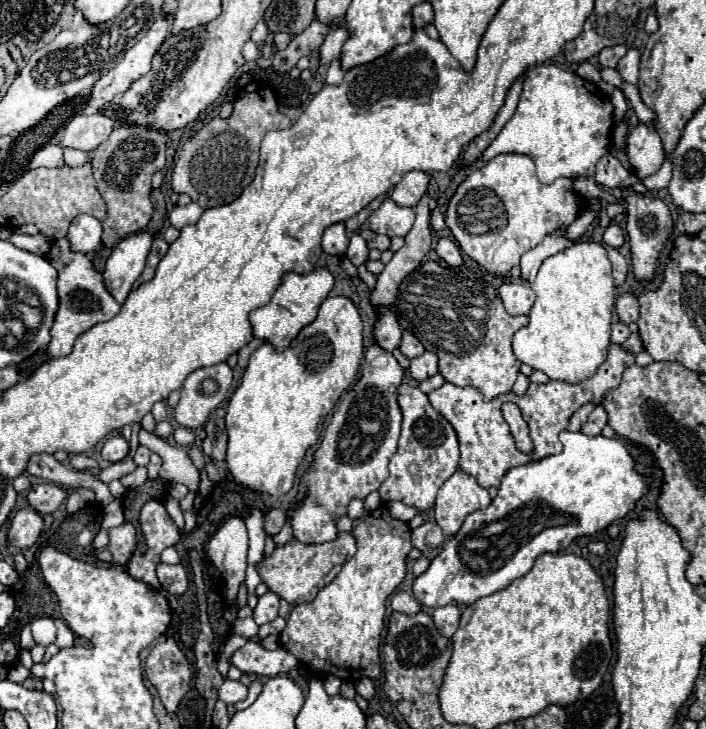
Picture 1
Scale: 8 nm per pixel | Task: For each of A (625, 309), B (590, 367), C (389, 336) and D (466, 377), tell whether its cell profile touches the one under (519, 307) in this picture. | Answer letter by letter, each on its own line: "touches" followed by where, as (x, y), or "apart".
A: apart
B: touches (534, 299)
C: apart
D: touches (505, 308)

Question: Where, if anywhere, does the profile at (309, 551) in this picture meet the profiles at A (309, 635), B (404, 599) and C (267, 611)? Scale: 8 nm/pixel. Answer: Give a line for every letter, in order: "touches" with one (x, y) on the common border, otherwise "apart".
A: touches (336, 573)
B: apart
C: touches (275, 593)

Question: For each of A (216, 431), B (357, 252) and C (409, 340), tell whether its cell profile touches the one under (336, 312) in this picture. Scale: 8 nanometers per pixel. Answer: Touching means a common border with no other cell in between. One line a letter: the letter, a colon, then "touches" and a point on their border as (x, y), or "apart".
A: touches (226, 434)
B: apart
C: apart

